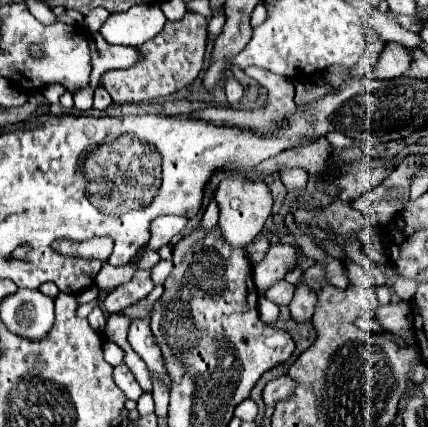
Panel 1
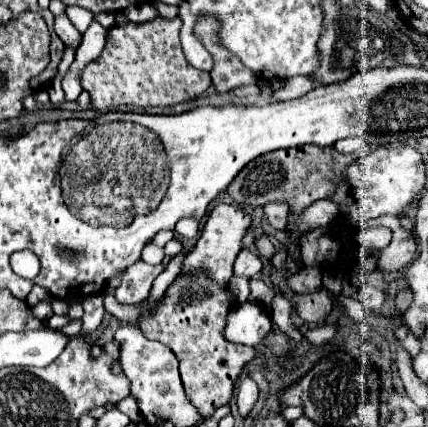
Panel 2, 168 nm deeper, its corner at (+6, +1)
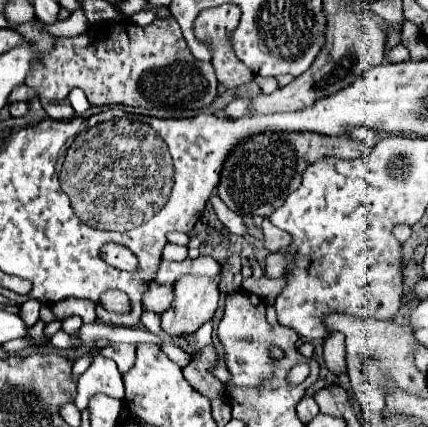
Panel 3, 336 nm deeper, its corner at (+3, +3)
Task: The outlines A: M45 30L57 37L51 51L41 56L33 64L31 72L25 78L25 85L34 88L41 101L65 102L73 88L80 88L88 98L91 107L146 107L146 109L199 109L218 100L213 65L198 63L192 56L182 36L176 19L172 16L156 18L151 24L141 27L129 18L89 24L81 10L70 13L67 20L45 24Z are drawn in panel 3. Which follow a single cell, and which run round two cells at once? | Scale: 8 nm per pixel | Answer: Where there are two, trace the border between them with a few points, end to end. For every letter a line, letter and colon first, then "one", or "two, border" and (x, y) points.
A: two, border (89, 24), (83, 33), (75, 36), (59, 36), (57, 38)

